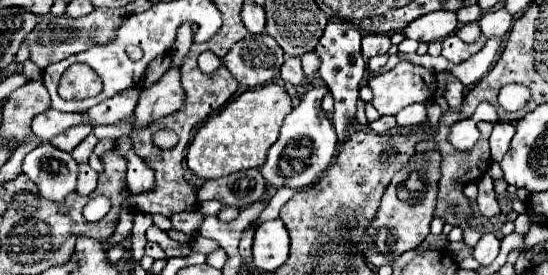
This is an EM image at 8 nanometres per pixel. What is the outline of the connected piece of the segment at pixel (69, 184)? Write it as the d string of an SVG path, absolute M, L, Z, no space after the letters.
M43 144L29 152L23 160L23 172L37 184L47 200L61 202L65 196L75 192L77 162L71 154L51 144Z

